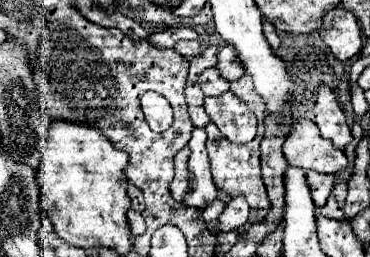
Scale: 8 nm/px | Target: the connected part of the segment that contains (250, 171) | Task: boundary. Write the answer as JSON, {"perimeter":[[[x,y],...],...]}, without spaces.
{"perimeter":[[[248,74],[230,82],[230,86],[236,86],[236,94],[244,94],[244,102],[250,104],[250,108],[262,108],[262,116],[260,116],[260,124],[258,124],[258,136],[248,144],[230,144],[226,138],[220,136],[220,130],[214,124],[206,126],[206,134],[208,134],[206,148],[208,148],[208,158],[212,164],[212,178],[214,178],[216,188],[226,192],[228,196],[242,194],[242,196],[246,196],[250,208],[268,210],[270,200],[266,196],[266,188],[264,188],[262,174],[260,174],[260,140],[264,136],[264,122],[262,122],[264,120],[264,104],[262,104],[262,100],[252,100],[252,98],[246,100],[246,94],[256,94],[254,86],[252,86],[252,78]]]}

